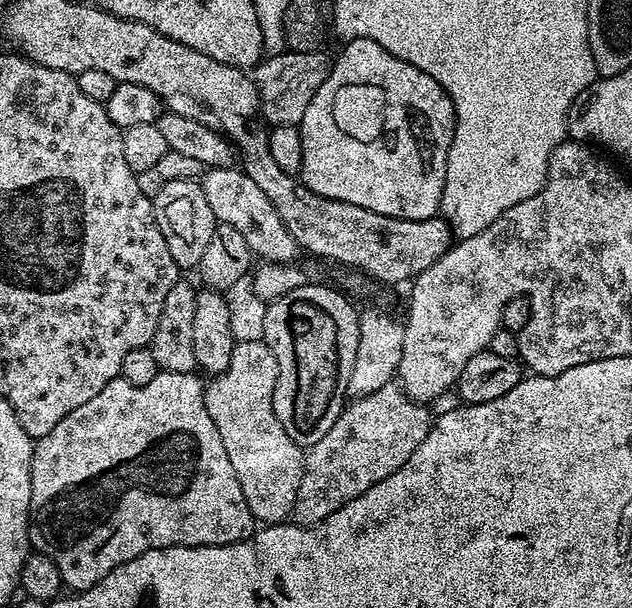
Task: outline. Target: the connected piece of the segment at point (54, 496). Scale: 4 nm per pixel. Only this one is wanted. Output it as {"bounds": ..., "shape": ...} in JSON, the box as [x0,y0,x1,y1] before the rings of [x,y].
{"bounds":[27,370,257,592],"shape":[[[160,370],[157,376],[153,376],[153,380],[149,380],[149,384],[141,384],[134,386],[129,384],[121,376],[113,379],[109,384],[105,384],[105,388],[101,388],[101,392],[97,392],[97,396],[93,396],[93,400],[88,400],[86,404],[81,404],[81,408],[73,408],[73,412],[69,412],[69,416],[65,416],[65,420],[61,420],[61,424],[57,424],[57,428],[53,428],[53,432],[45,432],[45,436],[41,436],[31,447],[31,499],[29,500],[29,516],[27,517],[27,531],[31,537],[32,547],[38,553],[49,556],[49,560],[53,560],[53,564],[57,564],[57,568],[61,572],[61,580],[64,587],[68,591],[78,592],[88,590],[96,586],[101,580],[105,580],[105,576],[109,576],[109,572],[113,572],[113,568],[117,568],[121,564],[125,564],[129,560],[133,560],[137,556],[141,556],[150,550],[160,550],[161,548],[169,548],[170,546],[224,546],[225,544],[233,544],[234,542],[244,542],[246,538],[251,537],[257,529],[255,518],[251,515],[249,504],[245,500],[245,492],[241,492],[241,484],[237,480],[237,472],[233,472],[233,463],[229,461],[229,455],[225,453],[225,444],[221,444],[221,432],[217,432],[217,424],[213,424],[213,416],[209,416],[209,408],[205,408],[205,389],[204,379],[199,379],[198,373],[192,372],[169,372],[168,370]]]}

